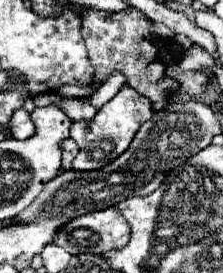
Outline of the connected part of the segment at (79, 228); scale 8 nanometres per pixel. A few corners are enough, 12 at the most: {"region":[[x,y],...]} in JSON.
{"region":[[108,207],[68,221],[54,245],[72,255],[122,249],[128,221]]}

